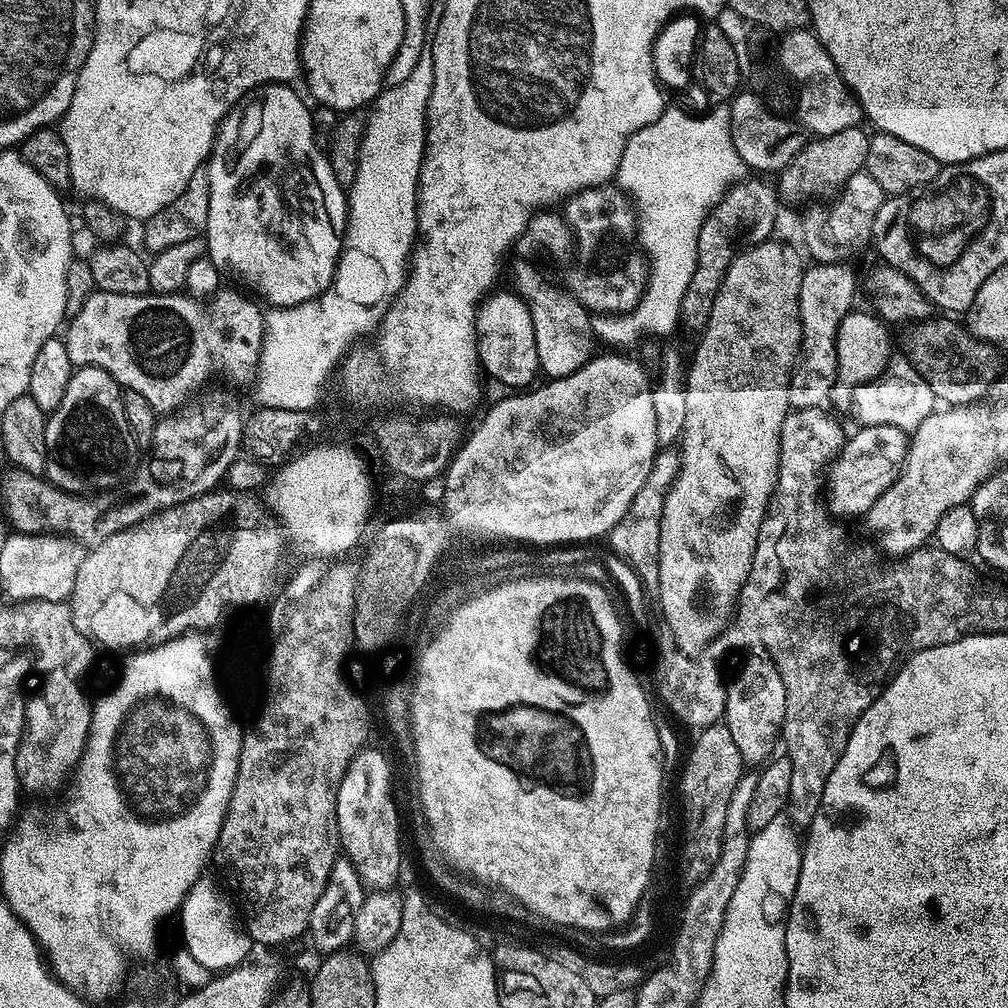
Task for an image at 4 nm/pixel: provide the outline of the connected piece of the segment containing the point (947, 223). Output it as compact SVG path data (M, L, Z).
M968 174L968 182L966 176L956 176L954 180L942 180L928 190L922 186L922 194L918 194L916 188L908 192L904 230L912 250L920 258L938 270L952 270L958 268L968 250L988 250L988 236L976 228L992 214L994 200L984 198L982 180L976 180L972 174Z

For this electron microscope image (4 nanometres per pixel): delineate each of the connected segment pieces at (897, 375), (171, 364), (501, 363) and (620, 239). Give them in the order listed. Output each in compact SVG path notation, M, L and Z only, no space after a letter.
M889 359L887 367L878 378L869 380L866 384L855 385L851 389L852 404L856 407L856 416L861 425L886 424L911 434L931 412L937 411L938 401L934 390L926 386L922 374L912 368L909 360L899 359Z
M227 288L216 293L216 309L213 312L204 308L208 306L201 301L194 300L187 294L131 296L96 290L67 321L66 331L62 336L66 354L70 354L70 362L76 368L94 366L106 370L120 383L121 389L142 394L142 398L146 398L146 402L154 406L156 413L175 411L189 399L190 394L201 387L199 384L216 367L252 370L260 360L260 347L264 337L264 312L259 308L261 305L251 295Z
M496 290L481 303L476 318L476 345L480 355L480 367L498 383L512 390L529 387L535 376L541 375L538 351L535 346L534 325L530 310L523 297L515 291Z
M619 187L587 188L568 197L562 215L572 228L574 237L574 263L568 276L567 287L592 314L623 314L631 312L640 300L647 279L646 260L638 247L636 221L630 201Z

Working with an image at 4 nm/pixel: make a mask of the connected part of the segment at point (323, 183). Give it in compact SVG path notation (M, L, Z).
M274 83L259 85L241 96L239 102L233 104L225 114L224 119L221 120L212 143L212 155L206 161L208 181L210 182L210 210L208 211L208 230L206 233L208 242L207 259L214 262L214 266L221 274L228 275L229 272L230 275L237 276L245 284L243 287L249 293L255 294L261 301L269 300L267 302L269 305L277 307L288 307L301 304L306 300L313 300L314 297L321 296L332 284L332 279L336 273L336 264L340 261L342 236L338 228L332 225L332 216L328 213L328 204L330 207L336 208L337 225L343 226L348 223L346 189L338 182L338 178L334 178L334 170L330 170L330 162L327 155L322 151L321 145L320 148L316 145L318 137L316 131L312 129L312 108L309 105L304 105L305 97L301 96L288 84Z

